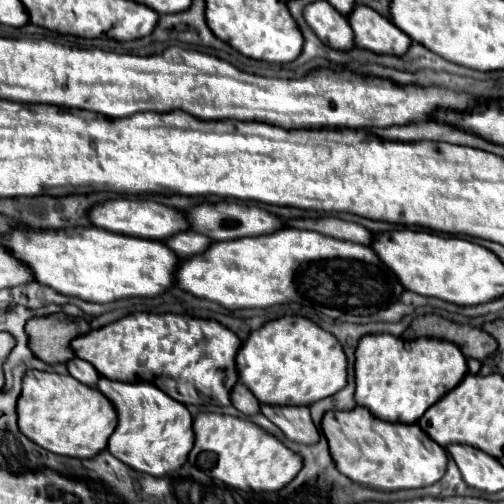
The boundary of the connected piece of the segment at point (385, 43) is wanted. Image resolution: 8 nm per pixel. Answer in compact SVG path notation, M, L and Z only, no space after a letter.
M356 6L348 16L348 22L356 34L356 46L390 56L404 56L408 52L412 38L406 36L400 28L394 26L392 20L380 16L376 10L368 6Z

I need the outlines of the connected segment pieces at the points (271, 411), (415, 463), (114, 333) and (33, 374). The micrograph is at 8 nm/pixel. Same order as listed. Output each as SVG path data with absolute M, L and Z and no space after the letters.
M262 404L262 414L274 422L286 438L298 444L316 444L318 430L310 418L308 406L270 406Z
M356 406L354 410L346 412L326 412L322 418L322 432L328 440L332 460L336 462L336 468L344 476L348 476L354 482L366 484L376 490L400 490L400 488L422 488L430 486L436 480L440 480L446 472L446 454L424 430L420 430L418 424L400 424L400 422L386 422L376 416L368 408Z
M146 312L124 316L72 340L76 356L88 360L100 376L120 382L152 382L186 406L230 406L230 390L238 382L236 352L240 344L240 338L216 320Z
M28 370L18 400L18 426L26 438L54 454L92 458L106 448L108 436L114 432L116 410L96 388L80 384L72 376Z

